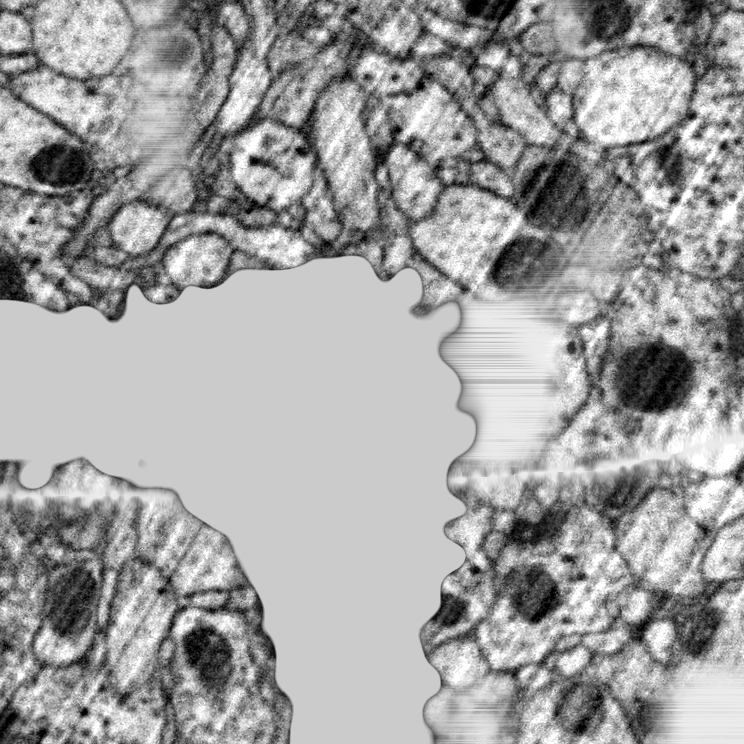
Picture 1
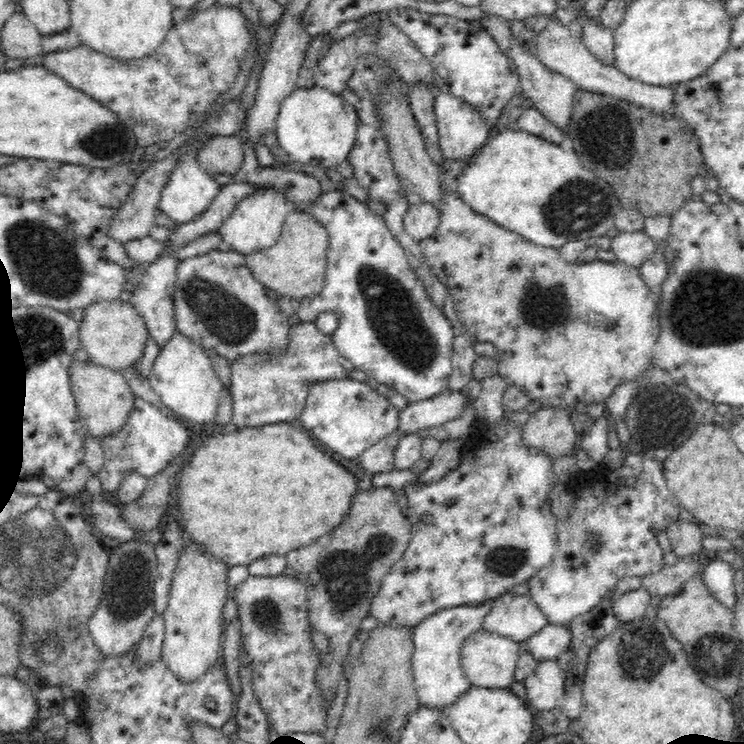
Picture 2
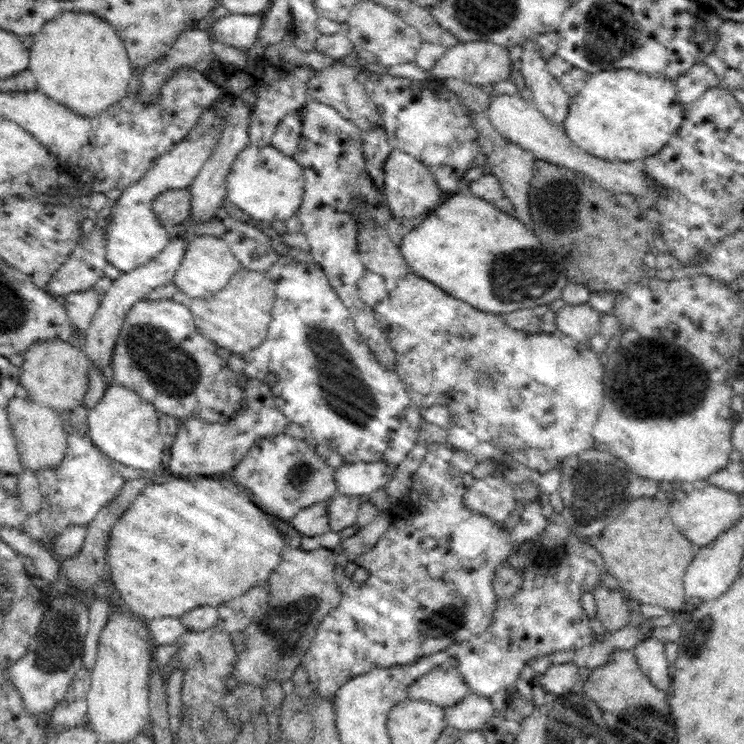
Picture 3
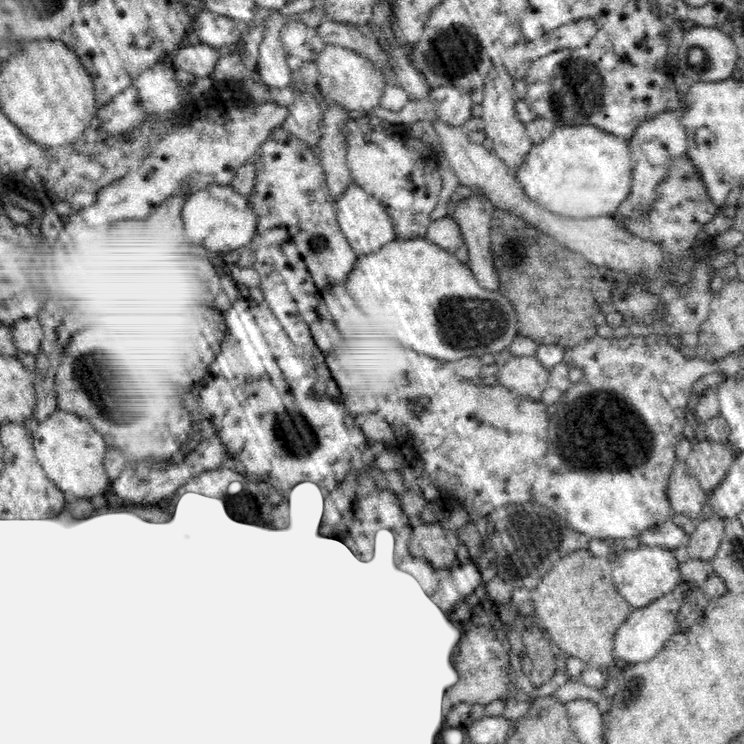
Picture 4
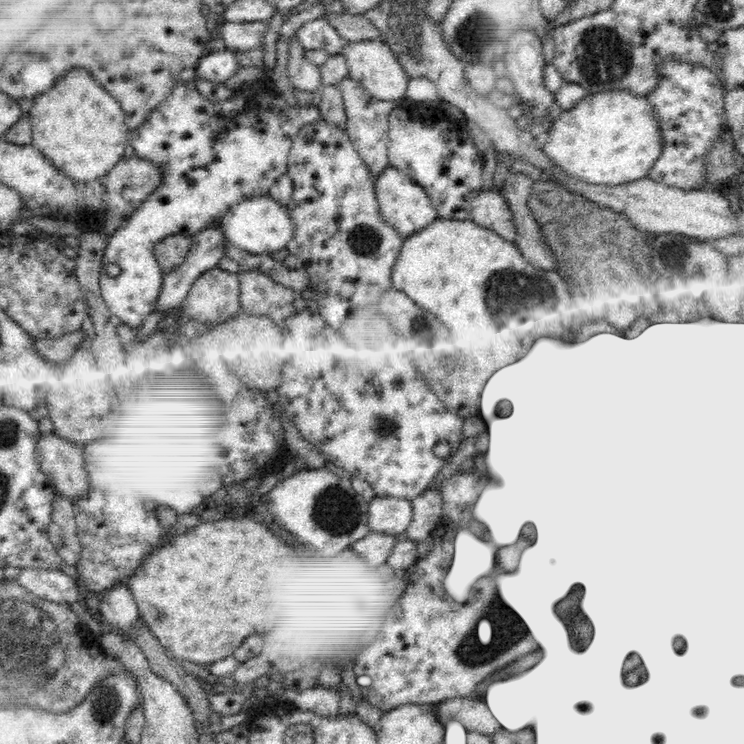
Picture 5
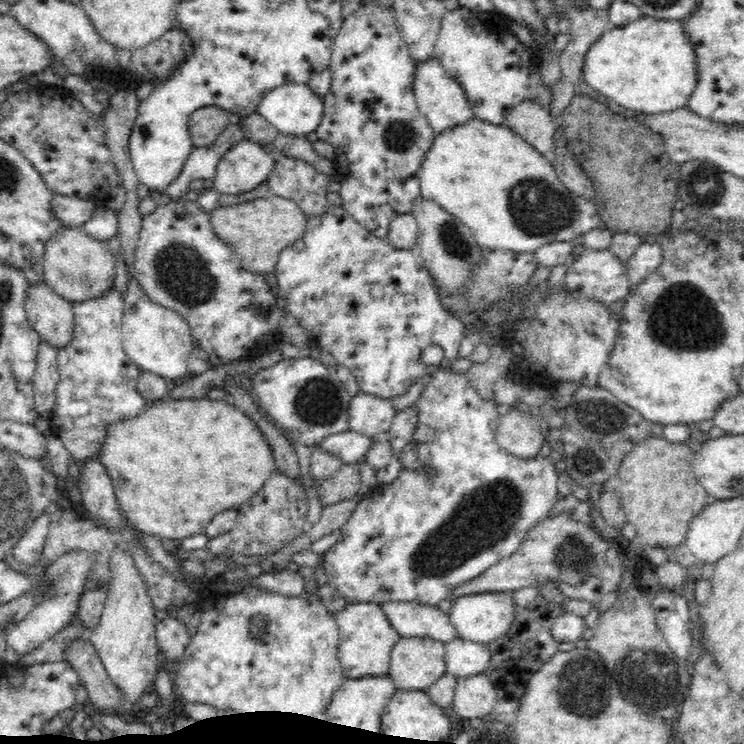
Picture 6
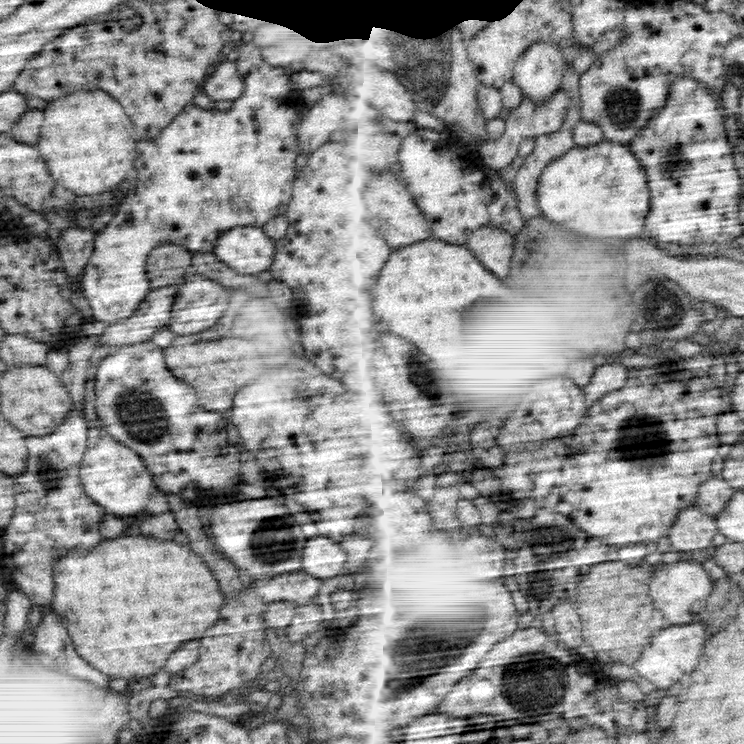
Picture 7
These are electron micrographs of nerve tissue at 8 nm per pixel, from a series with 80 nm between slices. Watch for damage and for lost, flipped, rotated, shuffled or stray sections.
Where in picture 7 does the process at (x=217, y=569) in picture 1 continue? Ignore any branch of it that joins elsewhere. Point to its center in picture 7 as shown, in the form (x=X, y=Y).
(x=128, y=604)

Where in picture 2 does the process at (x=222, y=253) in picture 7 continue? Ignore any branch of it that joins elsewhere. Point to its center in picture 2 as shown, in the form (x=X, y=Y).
(x=317, y=129)

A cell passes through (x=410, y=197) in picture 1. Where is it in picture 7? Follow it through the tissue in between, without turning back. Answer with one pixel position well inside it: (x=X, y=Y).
(x=398, y=220)

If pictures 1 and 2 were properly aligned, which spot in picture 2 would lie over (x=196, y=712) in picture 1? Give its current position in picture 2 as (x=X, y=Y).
(x=262, y=681)

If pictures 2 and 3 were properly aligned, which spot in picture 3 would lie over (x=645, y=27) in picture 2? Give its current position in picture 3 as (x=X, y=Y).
(x=605, y=101)

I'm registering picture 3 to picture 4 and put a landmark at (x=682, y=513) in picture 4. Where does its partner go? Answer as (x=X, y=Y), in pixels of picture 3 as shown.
(x=739, y=451)

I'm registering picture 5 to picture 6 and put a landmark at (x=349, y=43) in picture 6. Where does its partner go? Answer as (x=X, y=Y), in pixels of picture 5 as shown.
(x=302, y=153)

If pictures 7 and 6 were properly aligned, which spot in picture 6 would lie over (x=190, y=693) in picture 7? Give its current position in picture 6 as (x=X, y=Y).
(x=232, y=551)

